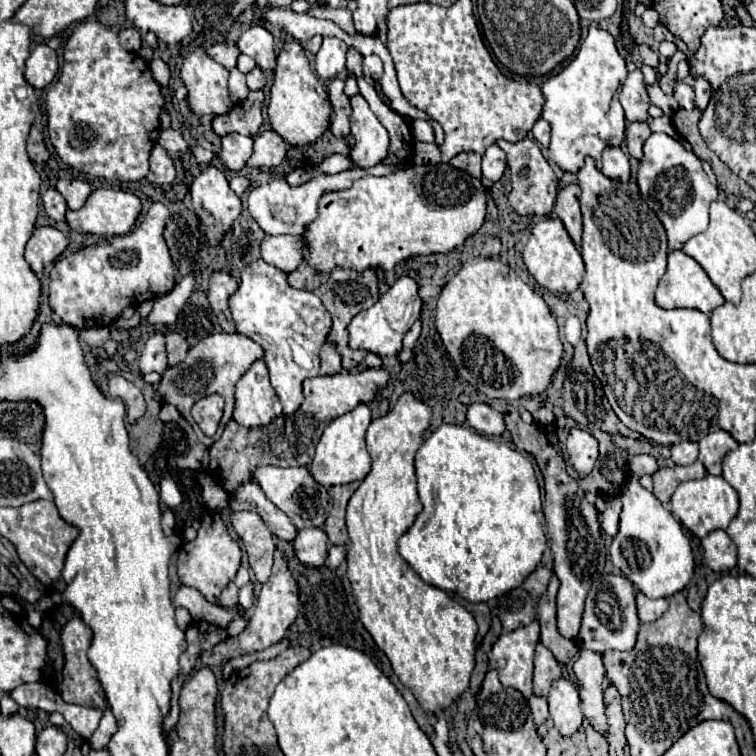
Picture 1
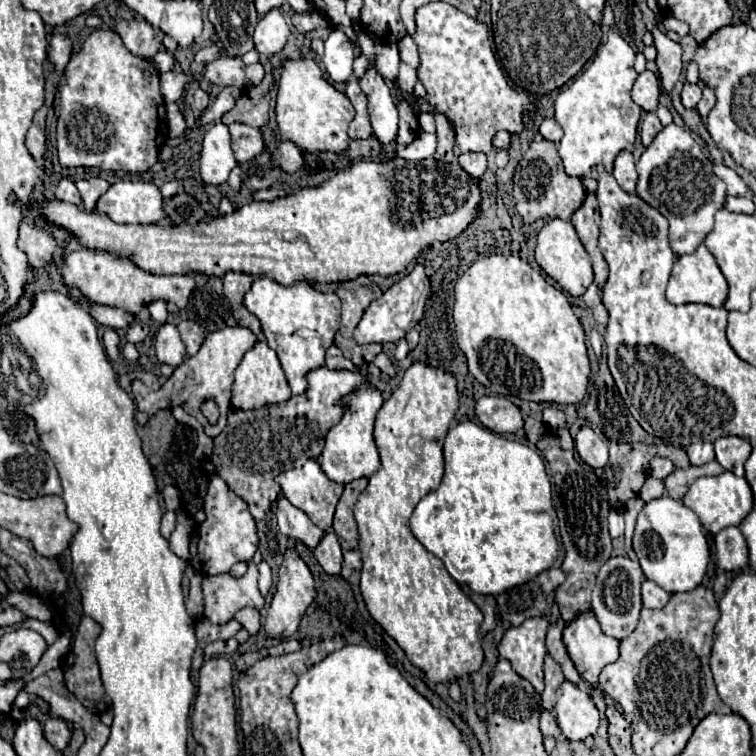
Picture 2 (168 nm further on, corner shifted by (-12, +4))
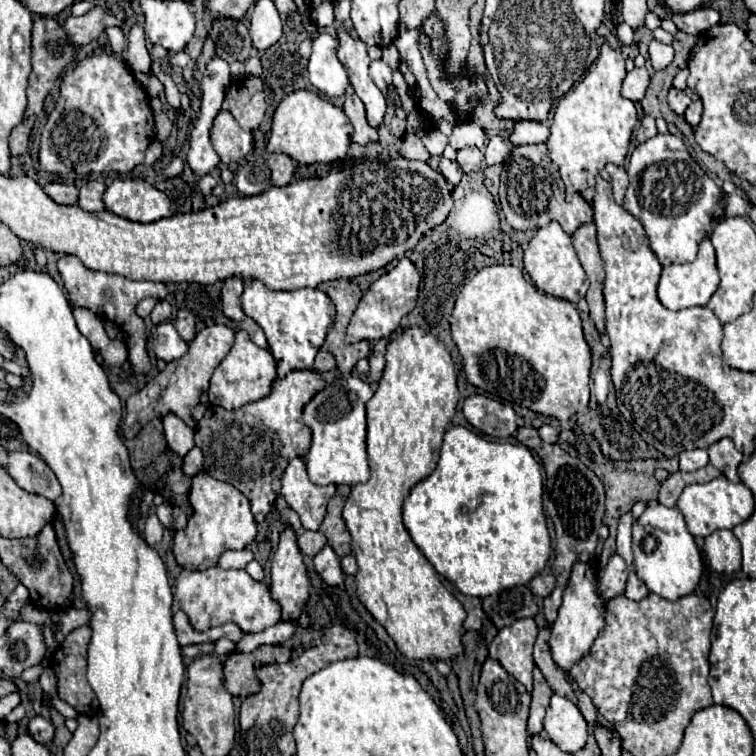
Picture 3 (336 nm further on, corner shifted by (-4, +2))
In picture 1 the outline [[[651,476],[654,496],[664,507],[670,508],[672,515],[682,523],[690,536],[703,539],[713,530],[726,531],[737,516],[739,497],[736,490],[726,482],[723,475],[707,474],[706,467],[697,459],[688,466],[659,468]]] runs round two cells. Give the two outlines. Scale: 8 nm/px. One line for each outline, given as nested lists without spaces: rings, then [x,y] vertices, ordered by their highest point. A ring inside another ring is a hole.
[[[696,459],[693,464],[688,466],[674,465],[671,468],[659,468],[651,476],[654,496],[660,500],[664,507],[670,508],[672,494],[681,482],[704,478],[704,476],[707,476],[707,471],[702,462]]]
[[[707,474],[699,480],[681,482],[670,500],[670,511],[688,531],[688,534],[699,539],[708,536],[713,530],[728,528],[732,519],[737,516],[739,497],[736,490],[726,482],[723,475]]]

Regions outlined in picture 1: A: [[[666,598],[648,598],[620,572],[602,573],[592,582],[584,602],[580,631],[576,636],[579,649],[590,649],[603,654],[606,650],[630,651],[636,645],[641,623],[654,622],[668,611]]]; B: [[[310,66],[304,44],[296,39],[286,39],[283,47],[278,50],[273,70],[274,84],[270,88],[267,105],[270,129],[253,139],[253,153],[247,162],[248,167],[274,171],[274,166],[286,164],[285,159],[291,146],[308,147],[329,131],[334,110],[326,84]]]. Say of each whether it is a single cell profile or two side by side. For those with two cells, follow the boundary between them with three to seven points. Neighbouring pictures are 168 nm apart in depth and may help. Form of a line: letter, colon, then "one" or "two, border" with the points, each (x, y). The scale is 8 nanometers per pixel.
A: two, border (637, 590), (634, 602), (636, 615), (640, 623)
B: two, border (270, 129), (281, 136), (291, 145)

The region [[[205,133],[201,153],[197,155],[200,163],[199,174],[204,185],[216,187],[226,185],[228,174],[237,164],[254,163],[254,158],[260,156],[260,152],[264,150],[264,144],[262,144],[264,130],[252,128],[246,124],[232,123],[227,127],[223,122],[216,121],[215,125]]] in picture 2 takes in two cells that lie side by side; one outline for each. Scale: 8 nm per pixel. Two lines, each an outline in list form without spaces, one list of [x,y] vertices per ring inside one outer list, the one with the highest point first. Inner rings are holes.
[[[216,121],[205,133],[201,153],[197,155],[203,184],[226,185],[228,174],[238,164],[232,151],[229,129],[223,122]]]
[[[232,123],[227,127],[231,137],[231,147],[238,164],[254,163],[254,158],[264,150],[262,133],[264,130],[246,124]]]

